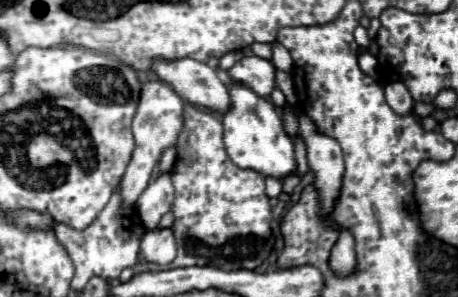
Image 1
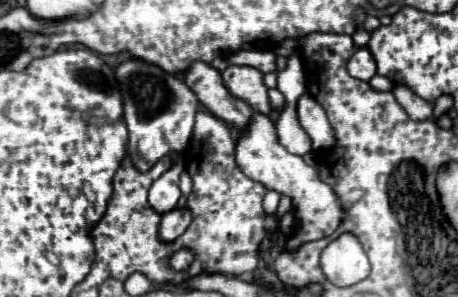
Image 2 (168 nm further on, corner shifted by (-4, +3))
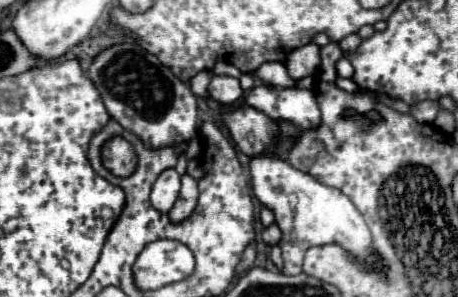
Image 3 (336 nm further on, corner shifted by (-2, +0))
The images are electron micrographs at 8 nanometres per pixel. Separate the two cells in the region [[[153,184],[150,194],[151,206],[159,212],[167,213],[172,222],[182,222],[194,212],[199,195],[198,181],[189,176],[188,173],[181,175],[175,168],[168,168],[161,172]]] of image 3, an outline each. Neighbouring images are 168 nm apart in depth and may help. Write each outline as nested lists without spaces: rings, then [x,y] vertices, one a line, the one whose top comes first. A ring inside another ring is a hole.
[[[168,168],[161,172],[153,184],[150,194],[151,206],[159,212],[169,212],[180,193],[181,174],[175,168]]]
[[[188,173],[181,175],[181,188],[178,199],[171,210],[167,212],[170,220],[174,223],[182,222],[194,212],[198,202],[198,181]]]

